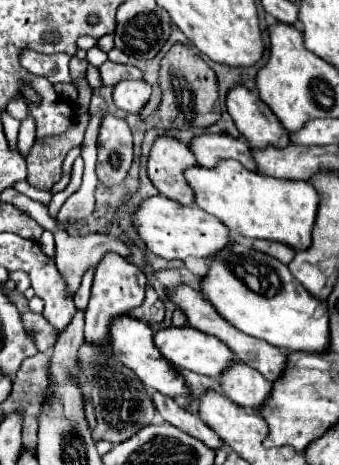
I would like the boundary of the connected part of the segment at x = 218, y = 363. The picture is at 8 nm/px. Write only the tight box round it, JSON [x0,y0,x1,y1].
[155,325,235,377]

